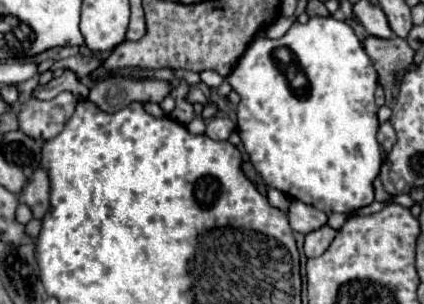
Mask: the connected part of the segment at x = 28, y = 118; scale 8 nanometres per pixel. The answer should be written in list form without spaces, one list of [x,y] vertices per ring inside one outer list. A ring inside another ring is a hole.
[[[63,91],[51,101],[29,99],[19,113],[19,127],[23,133],[39,141],[41,145],[57,137],[77,107],[73,93]]]

